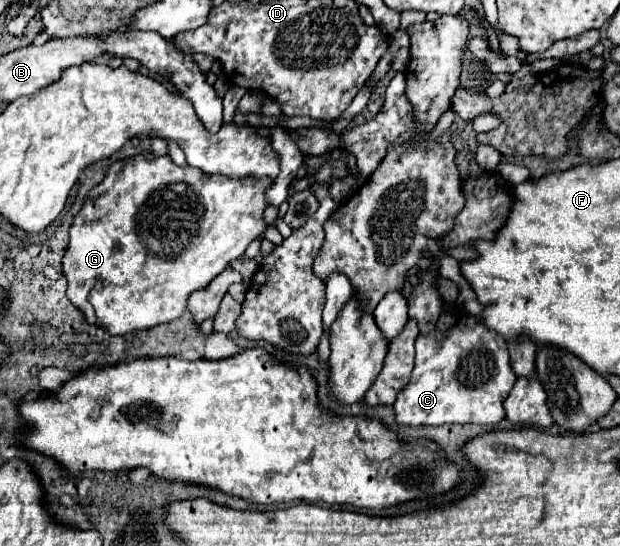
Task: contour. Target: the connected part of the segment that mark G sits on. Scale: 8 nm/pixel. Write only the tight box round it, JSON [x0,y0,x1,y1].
[63,153,271,335]

